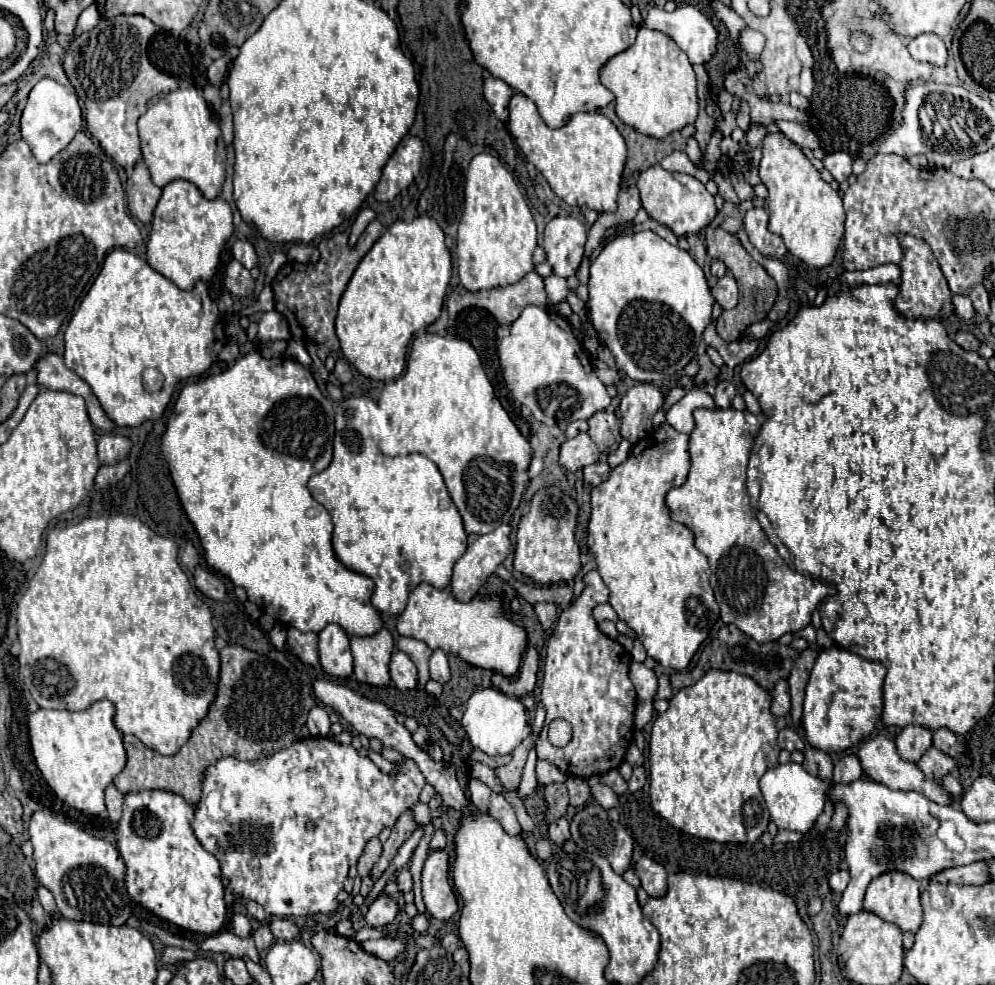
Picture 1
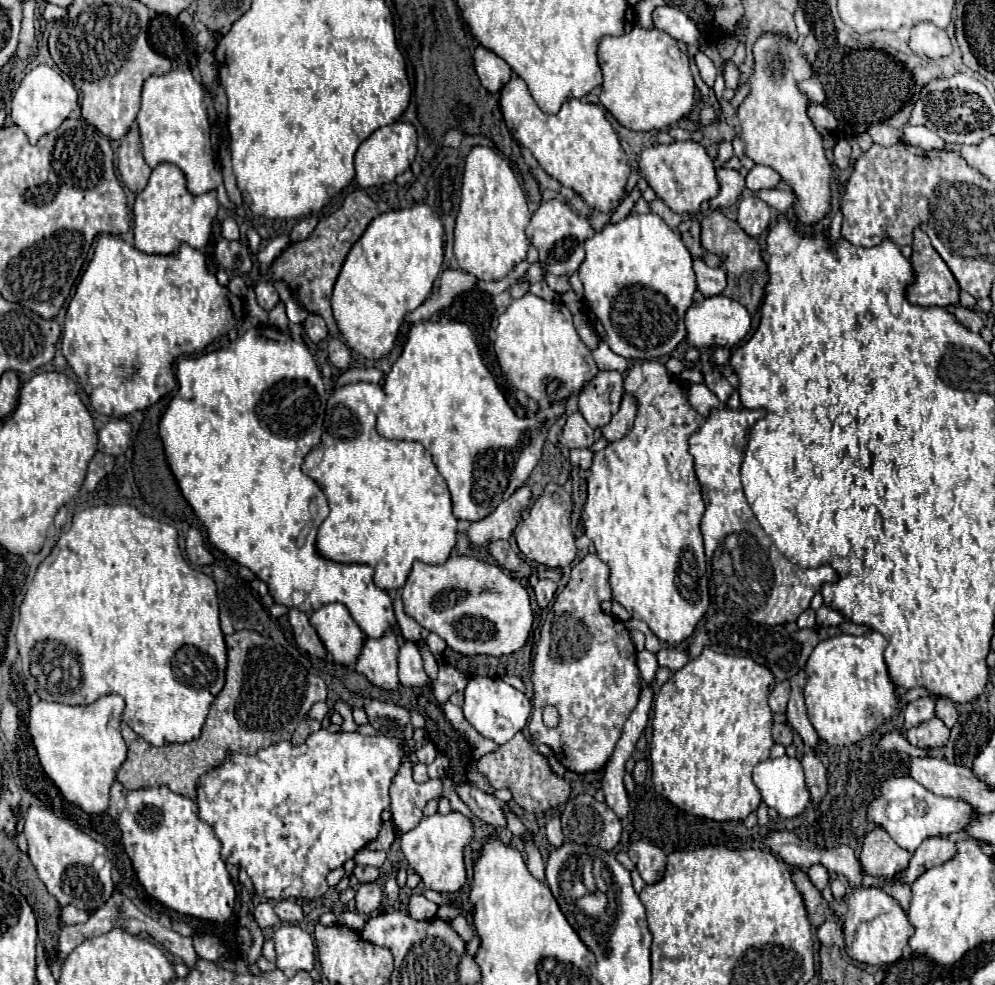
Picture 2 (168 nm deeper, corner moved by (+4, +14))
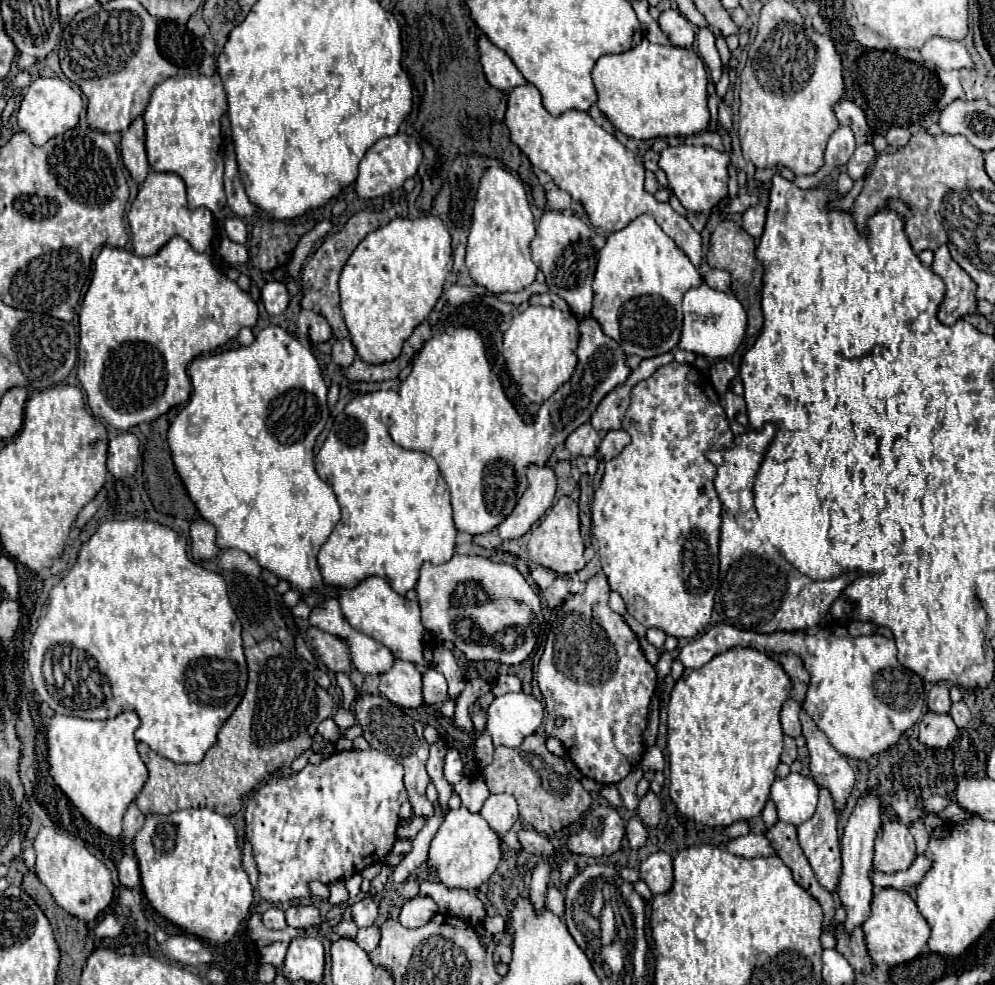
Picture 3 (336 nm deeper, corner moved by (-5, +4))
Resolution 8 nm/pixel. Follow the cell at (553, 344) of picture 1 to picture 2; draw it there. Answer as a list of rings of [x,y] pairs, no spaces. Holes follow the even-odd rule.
[[[524,294],[522,298],[512,300],[506,312],[500,314],[495,334],[494,348],[502,374],[512,387],[526,392],[540,406],[578,394],[598,372],[590,350],[578,338],[568,308],[546,302],[534,294]]]

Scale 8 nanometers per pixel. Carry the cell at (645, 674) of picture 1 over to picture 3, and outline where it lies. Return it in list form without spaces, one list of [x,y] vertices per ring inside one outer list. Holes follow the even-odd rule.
[[[663,652],[663,654],[661,654],[659,662],[655,664],[655,670],[657,670],[659,680],[663,680],[663,678],[671,672],[671,656],[669,656],[669,652]]]

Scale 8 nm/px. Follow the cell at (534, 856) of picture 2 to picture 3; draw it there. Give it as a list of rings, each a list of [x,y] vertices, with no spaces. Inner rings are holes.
[[[549,886],[547,888],[547,898],[545,898],[545,904],[547,904],[547,908],[551,910],[551,912],[555,912],[557,916],[561,916],[563,918],[563,892],[559,890],[559,888],[555,888],[555,886]]]

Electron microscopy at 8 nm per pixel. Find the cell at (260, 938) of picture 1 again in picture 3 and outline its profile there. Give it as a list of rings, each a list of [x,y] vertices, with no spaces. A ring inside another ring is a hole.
[[[269,908],[263,912],[263,924],[271,930],[285,930],[285,912],[281,908]]]

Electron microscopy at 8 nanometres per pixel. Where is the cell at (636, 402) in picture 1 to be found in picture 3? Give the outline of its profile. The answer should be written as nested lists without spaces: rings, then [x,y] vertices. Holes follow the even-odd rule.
[[[611,430],[607,432],[607,436],[603,438],[597,456],[603,456],[605,460],[611,460],[613,456],[617,456],[627,444],[631,442],[629,434],[625,430]]]

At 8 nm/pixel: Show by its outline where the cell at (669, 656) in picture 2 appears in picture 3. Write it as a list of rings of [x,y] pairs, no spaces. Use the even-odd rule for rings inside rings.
[[[836,623],[823,627],[815,636],[807,636],[803,632],[777,632],[773,636],[765,636],[715,624],[709,632],[683,646],[679,660],[685,668],[697,670],[713,656],[735,646],[753,646],[767,652],[789,650],[803,658],[811,674],[803,708],[825,732],[831,746],[843,756],[869,760],[871,756],[897,744],[901,734],[915,726],[923,716],[923,680],[897,662],[897,648],[891,638],[879,634],[853,638],[845,626]]]

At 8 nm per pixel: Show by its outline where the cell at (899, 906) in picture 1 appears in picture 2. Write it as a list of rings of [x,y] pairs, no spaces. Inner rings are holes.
[[[876,826],[866,834],[860,852],[860,862],[866,872],[888,880],[888,876],[894,876],[900,868],[906,868],[908,860],[910,852],[900,848],[884,828]]]

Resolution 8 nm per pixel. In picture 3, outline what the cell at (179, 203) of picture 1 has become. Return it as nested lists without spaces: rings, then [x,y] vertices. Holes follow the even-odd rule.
[[[151,172],[147,180],[139,186],[137,200],[131,204],[129,210],[129,226],[133,234],[133,248],[137,256],[153,256],[157,254],[171,238],[181,236],[185,238],[193,250],[205,252],[213,238],[213,216],[207,208],[189,210],[187,208],[187,194],[185,182],[177,174],[169,172]]]

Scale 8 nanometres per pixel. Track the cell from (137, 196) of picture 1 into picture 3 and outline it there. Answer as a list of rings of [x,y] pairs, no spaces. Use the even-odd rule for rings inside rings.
[[[135,118],[133,124],[123,132],[121,142],[121,158],[125,168],[129,170],[135,184],[145,182],[151,168],[147,162],[147,150],[145,150],[145,124],[143,118]]]

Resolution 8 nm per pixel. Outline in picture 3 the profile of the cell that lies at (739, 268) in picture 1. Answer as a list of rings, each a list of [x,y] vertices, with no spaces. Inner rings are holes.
[[[723,220],[711,234],[711,244],[707,252],[707,264],[711,268],[721,268],[731,274],[731,290],[735,298],[745,306],[749,314],[749,330],[747,334],[759,334],[763,328],[763,312],[761,312],[761,288],[763,288],[763,264],[755,256],[755,240],[735,222]]]

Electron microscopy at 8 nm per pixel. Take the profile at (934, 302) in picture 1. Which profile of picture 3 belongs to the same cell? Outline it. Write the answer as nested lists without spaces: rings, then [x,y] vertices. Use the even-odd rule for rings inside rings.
[[[947,246],[935,250],[935,260],[931,270],[945,282],[945,296],[939,306],[937,318],[941,324],[955,324],[959,318],[977,312],[975,282],[965,270],[949,256]]]

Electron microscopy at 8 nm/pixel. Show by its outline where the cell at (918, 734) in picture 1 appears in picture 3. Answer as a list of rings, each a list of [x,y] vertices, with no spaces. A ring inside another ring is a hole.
[[[935,684],[927,696],[927,708],[935,714],[949,714],[951,700],[949,700],[949,688],[945,684]]]

